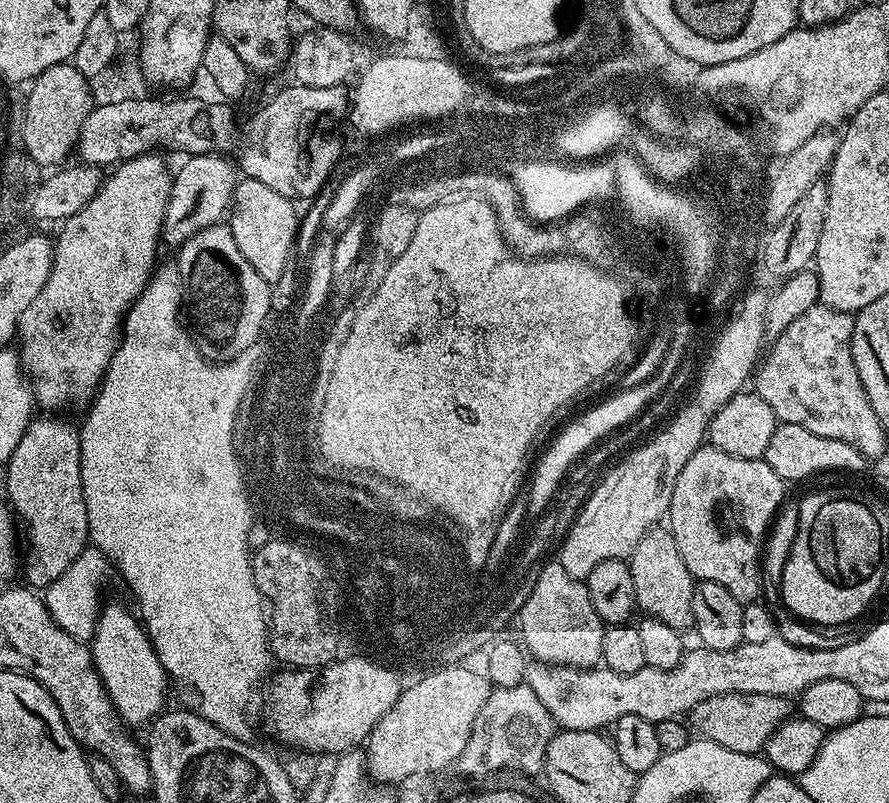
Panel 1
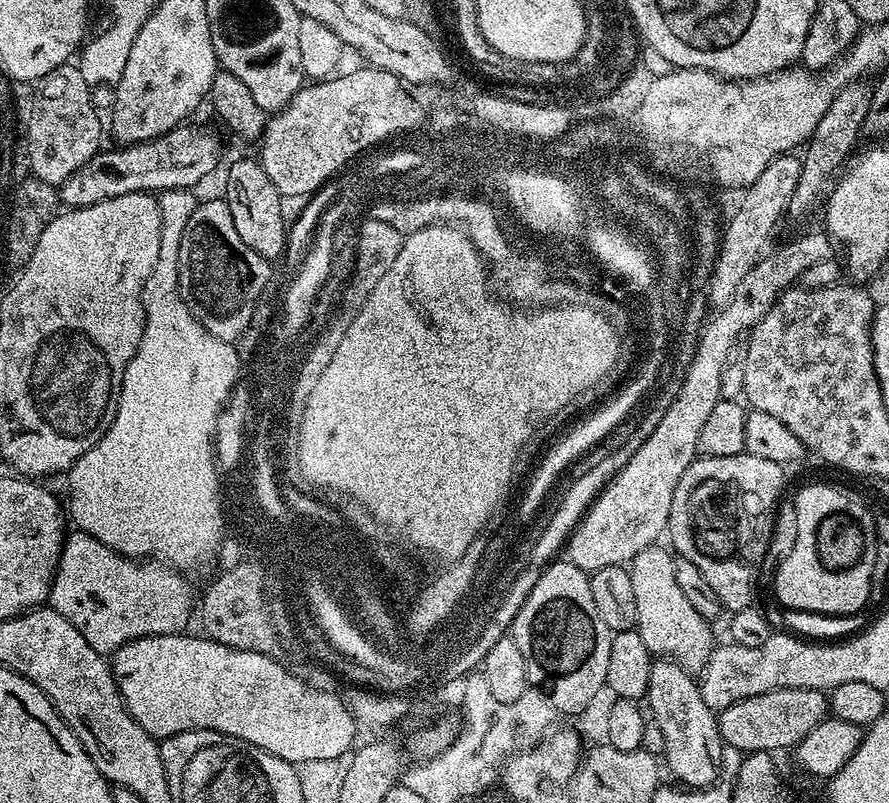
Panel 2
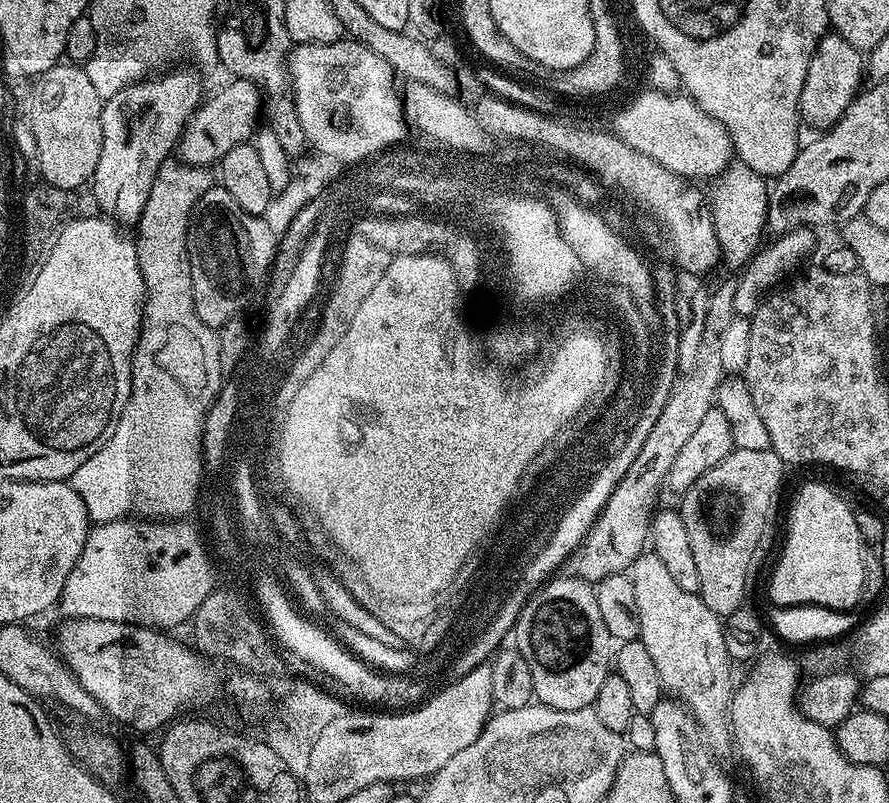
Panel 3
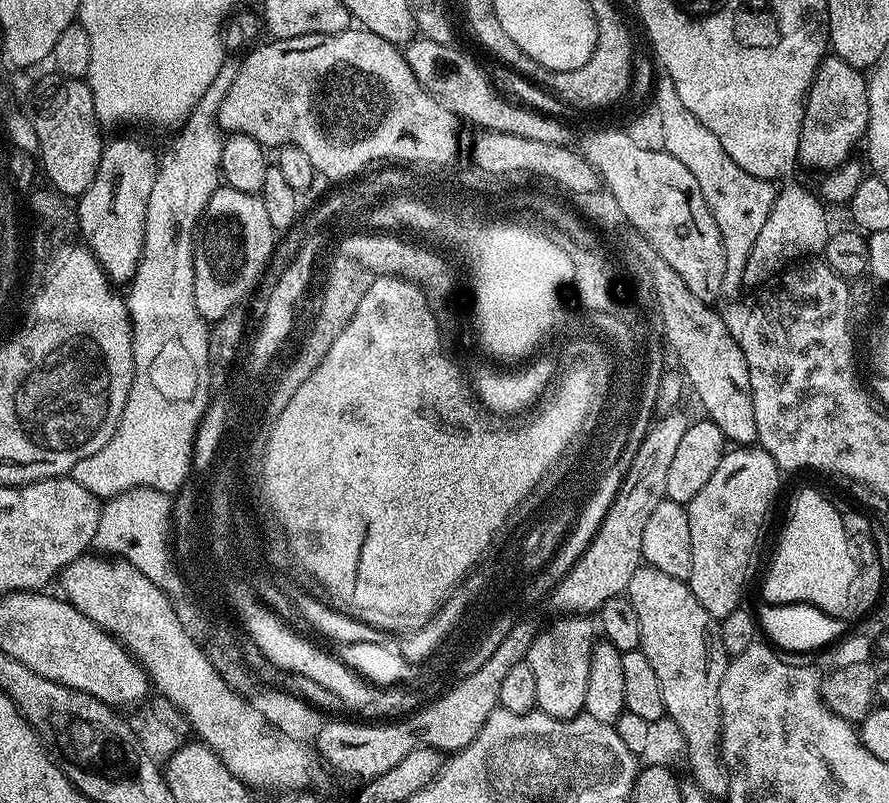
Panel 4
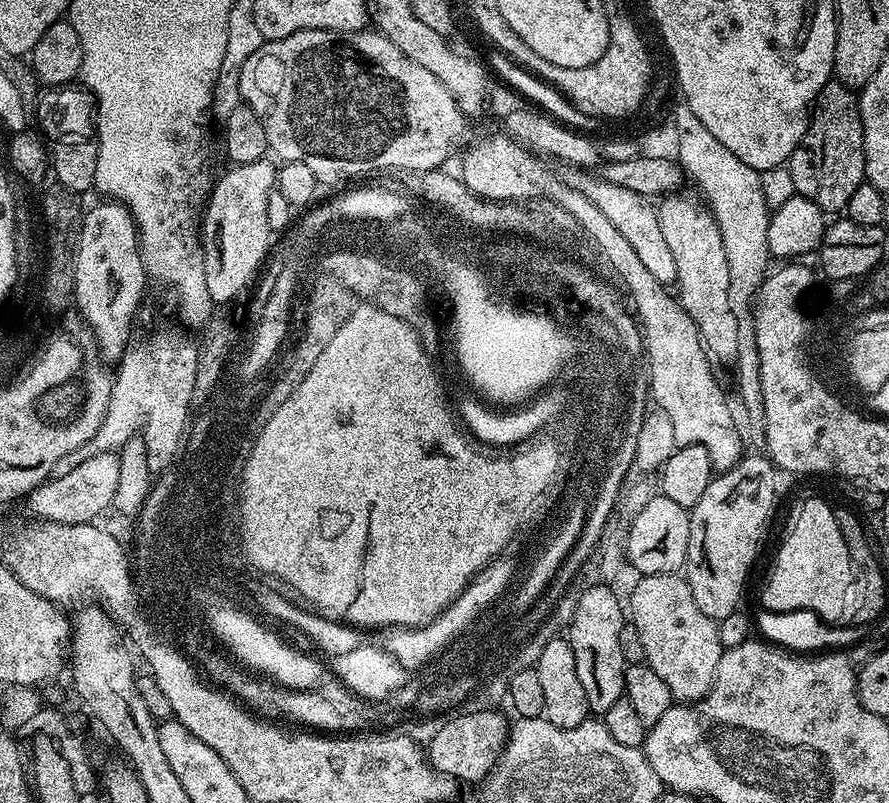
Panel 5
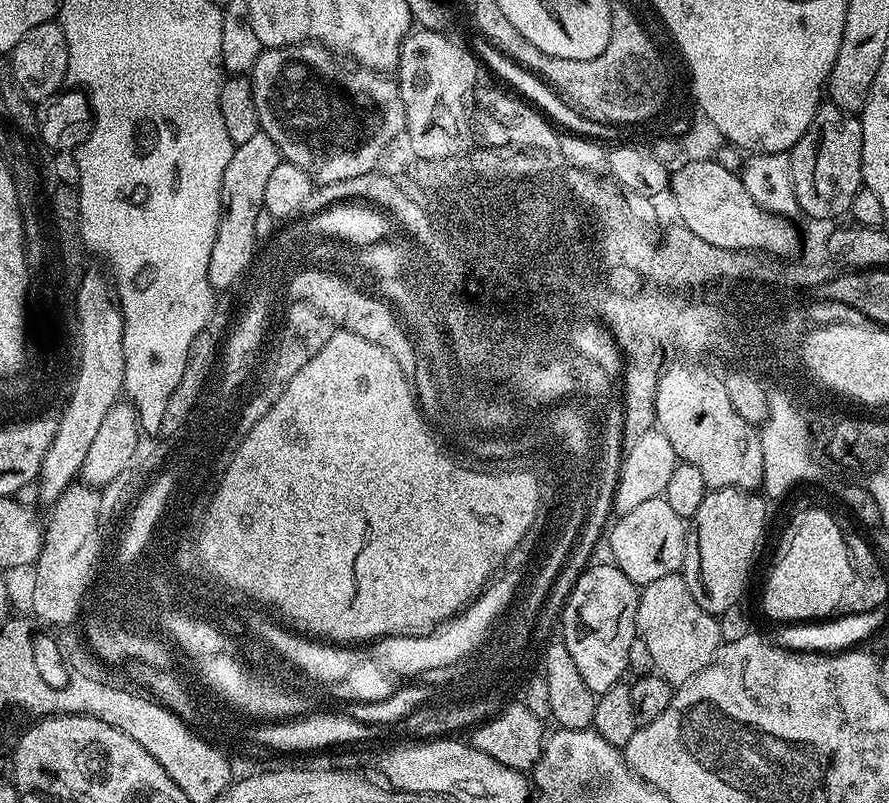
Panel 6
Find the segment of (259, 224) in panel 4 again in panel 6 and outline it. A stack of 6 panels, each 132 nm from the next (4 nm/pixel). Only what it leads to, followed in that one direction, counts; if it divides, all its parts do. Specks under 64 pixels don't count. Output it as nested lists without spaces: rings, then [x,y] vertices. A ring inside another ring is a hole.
[[[260,131],[247,142],[235,145],[230,162],[226,162],[226,174],[222,176],[220,187],[220,221],[214,238],[215,248],[210,250],[208,280],[213,289],[232,288],[237,283],[236,288],[253,266],[258,252],[254,226],[258,223],[258,214],[264,211],[266,182],[270,179],[273,164],[276,164],[275,145],[268,135]]]

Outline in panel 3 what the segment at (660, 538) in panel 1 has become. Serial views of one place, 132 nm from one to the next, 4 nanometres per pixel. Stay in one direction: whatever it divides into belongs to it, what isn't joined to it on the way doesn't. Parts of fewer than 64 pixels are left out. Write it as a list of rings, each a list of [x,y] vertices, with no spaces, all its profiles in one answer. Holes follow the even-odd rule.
[[[645,550],[644,553],[634,563],[630,569],[630,575],[634,582],[634,594],[638,601],[638,618],[640,619],[640,641],[646,646],[646,651],[650,653],[650,659],[654,661],[654,666],[658,669],[658,678],[662,682],[665,693],[671,699],[680,701],[685,708],[688,709],[689,714],[696,719],[698,726],[703,730],[704,736],[708,739],[708,744],[712,751],[716,753],[717,757],[724,758],[724,755],[734,748],[734,741],[732,738],[732,730],[730,727],[730,705],[732,702],[732,693],[734,691],[734,680],[732,684],[732,668],[734,669],[734,661],[726,654],[726,638],[724,637],[724,626],[721,617],[714,614],[714,610],[710,610],[710,606],[706,606],[706,602],[697,593],[690,590],[682,590],[682,586],[676,585],[674,577],[666,570],[666,565],[662,562],[662,558],[658,558],[655,552]]]

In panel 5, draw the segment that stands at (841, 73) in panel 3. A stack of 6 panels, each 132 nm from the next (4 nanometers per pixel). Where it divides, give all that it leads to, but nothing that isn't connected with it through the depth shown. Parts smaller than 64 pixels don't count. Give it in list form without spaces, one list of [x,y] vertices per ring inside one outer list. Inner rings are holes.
[[[833,78],[816,96],[812,104],[812,114],[808,118],[808,129],[802,138],[800,145],[794,150],[786,167],[796,187],[795,195],[805,196],[810,202],[814,202],[825,214],[840,214],[845,211],[854,195],[854,190],[865,183],[864,174],[864,127],[860,117],[860,102],[857,93],[847,88],[839,80]]]

